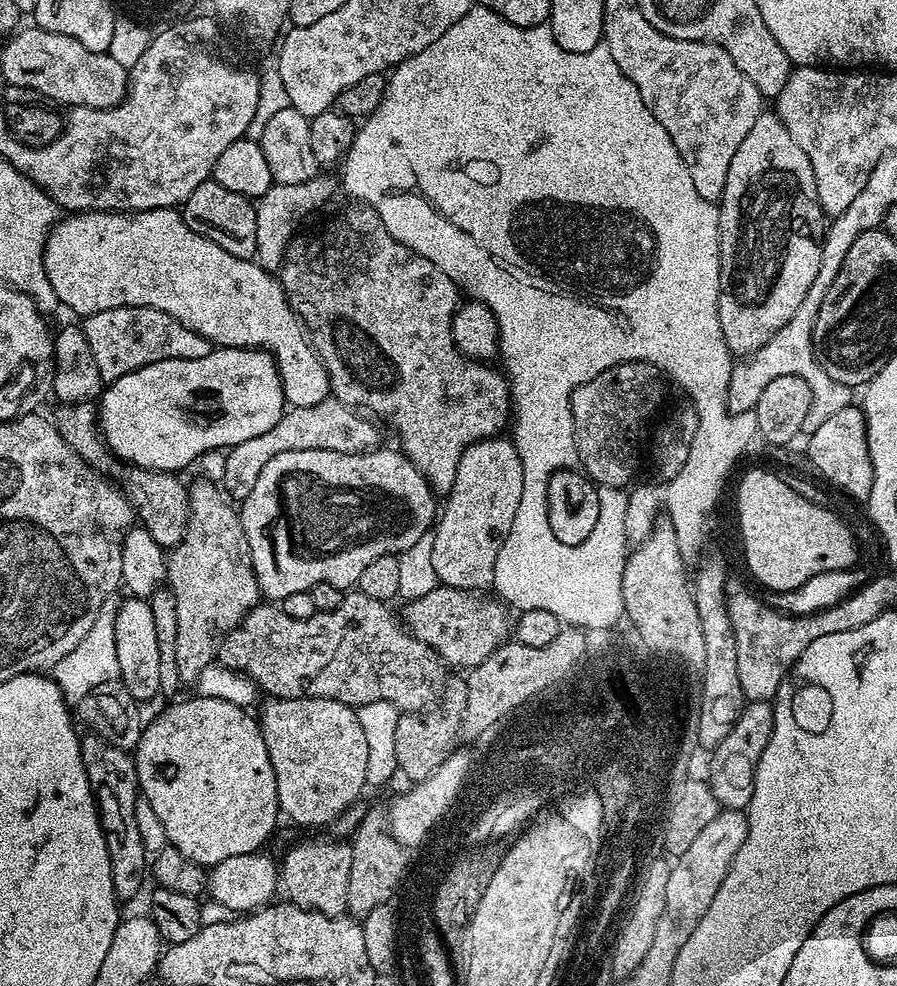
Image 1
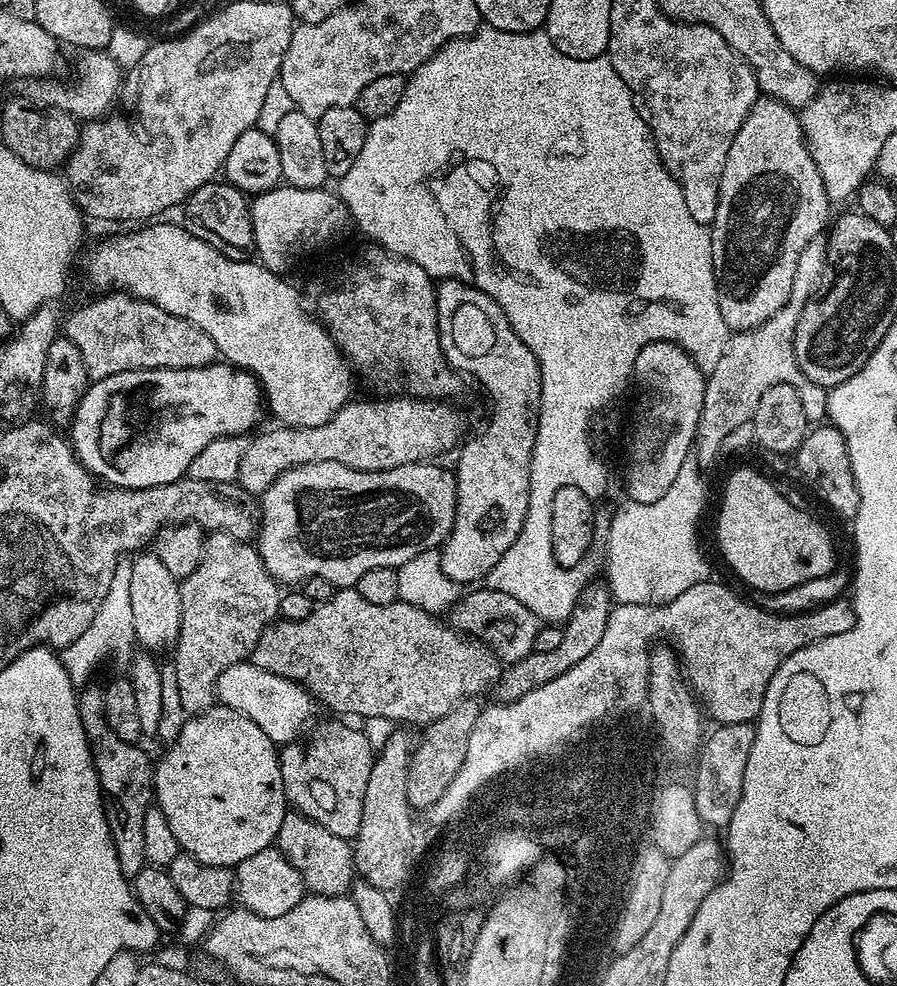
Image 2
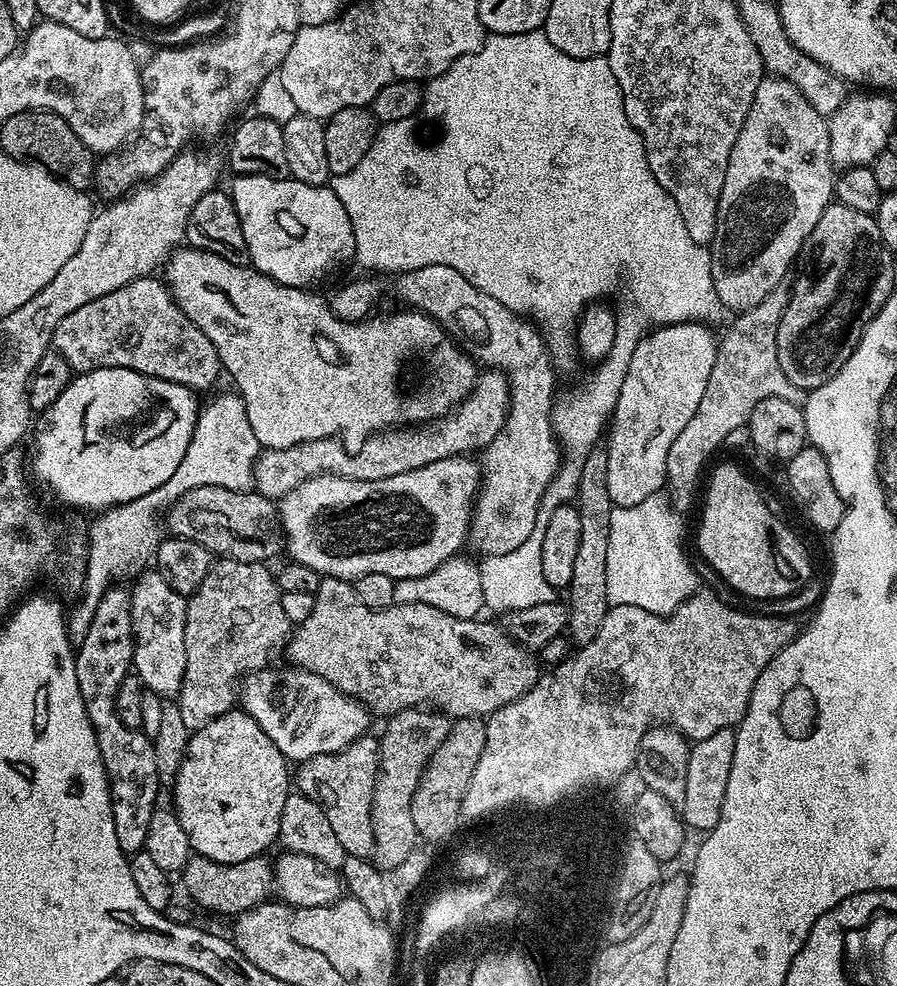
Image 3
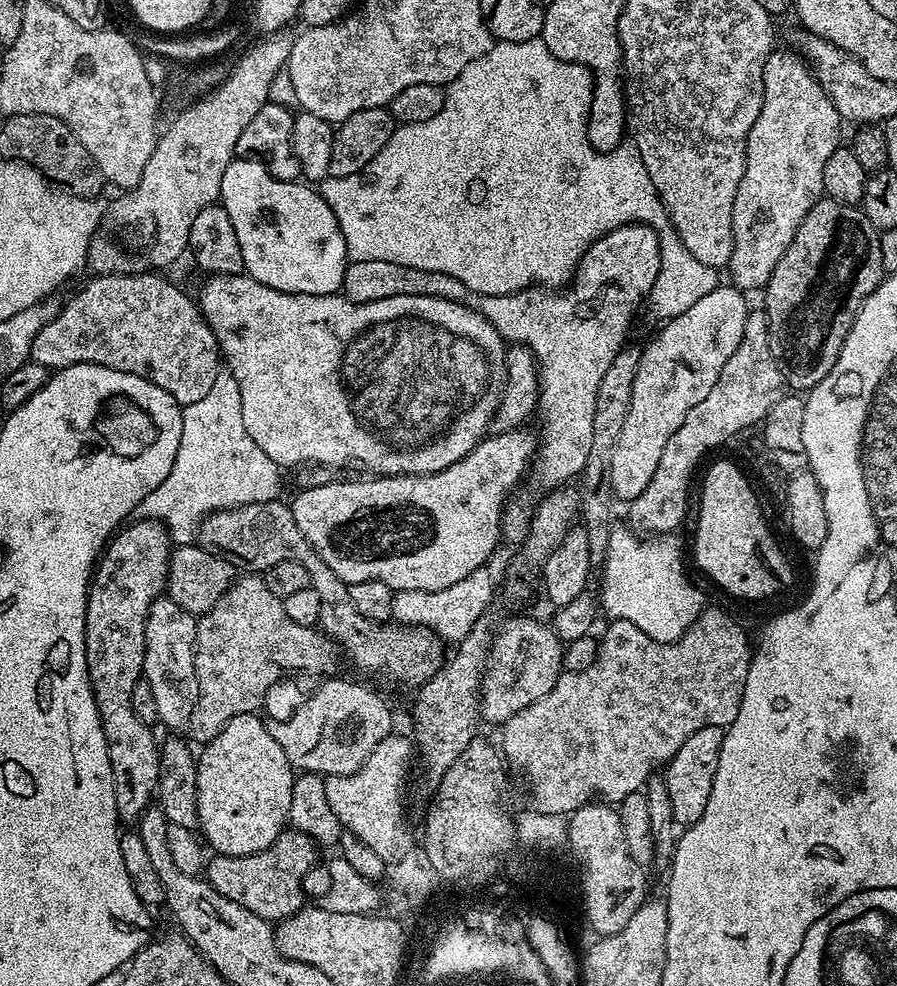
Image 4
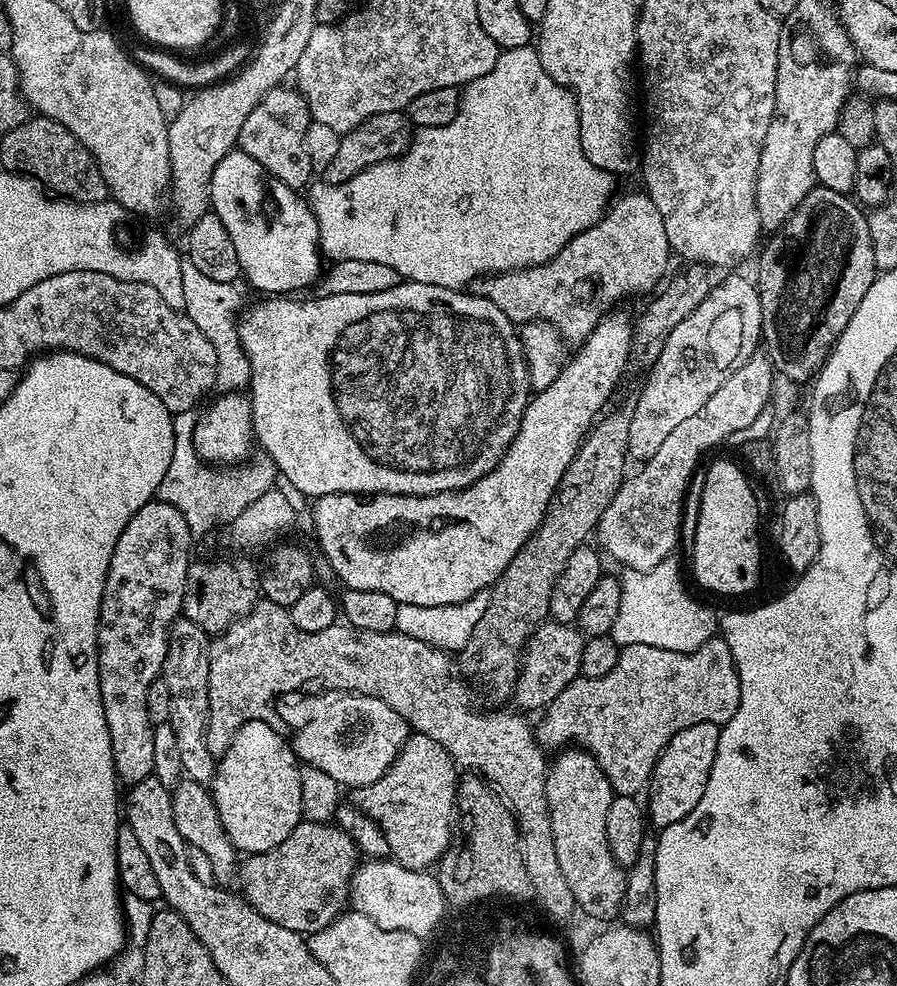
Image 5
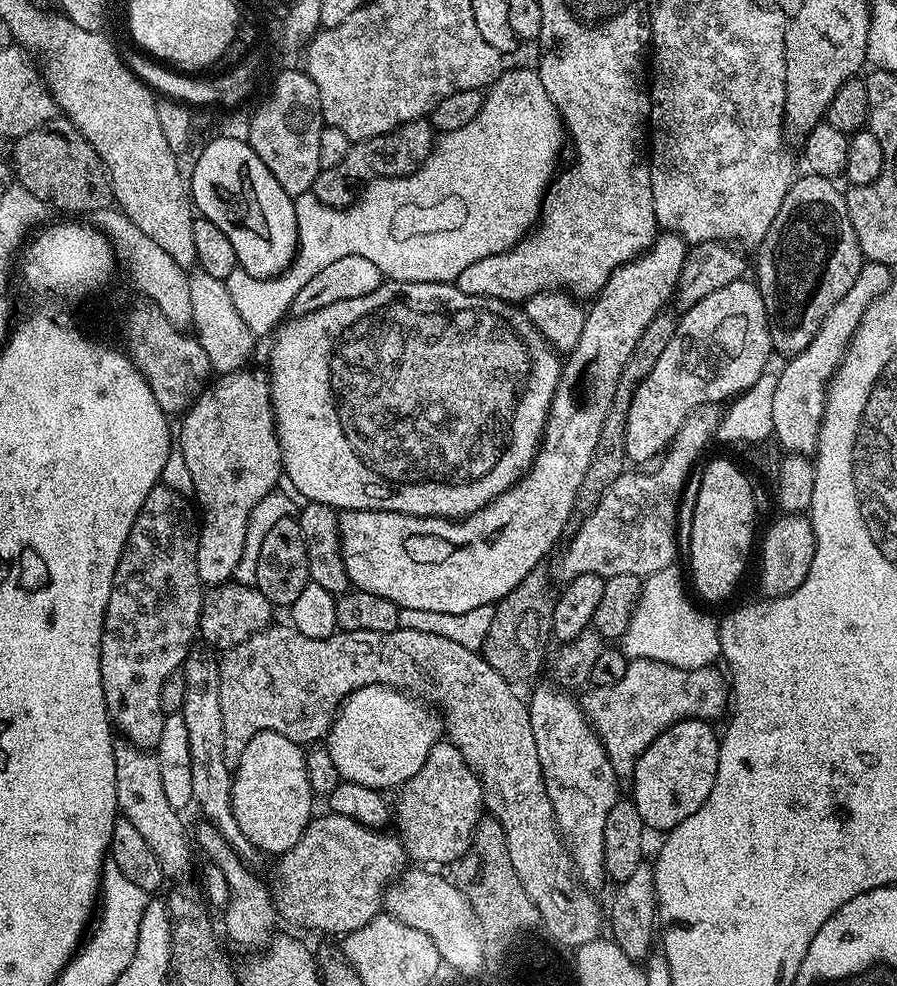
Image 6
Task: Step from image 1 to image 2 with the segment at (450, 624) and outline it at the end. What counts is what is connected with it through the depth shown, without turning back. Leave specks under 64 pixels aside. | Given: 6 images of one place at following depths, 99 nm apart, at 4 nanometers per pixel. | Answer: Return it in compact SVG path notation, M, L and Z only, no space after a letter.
M476 586L465 591L460 599L452 605L446 616L447 623L486 645L505 665L512 665L526 658L534 651L534 638L538 638L542 621L527 606L522 606L518 598L502 594L487 586Z

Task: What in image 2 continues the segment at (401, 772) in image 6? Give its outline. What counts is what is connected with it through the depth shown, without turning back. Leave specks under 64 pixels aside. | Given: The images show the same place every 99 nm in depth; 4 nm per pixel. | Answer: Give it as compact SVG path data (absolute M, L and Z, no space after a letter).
M250 662L226 666L222 674L218 674L216 698L223 707L238 710L238 714L246 714L246 718L250 718L250 722L254 722L254 726L258 726L258 730L262 730L262 734L266 734L266 738L270 738L277 746L299 741L304 727L311 722L312 715L315 714L316 708L318 709L312 693L307 692L298 682L290 678L282 678L278 674L270 674L270 670L262 670L262 666L254 666Z

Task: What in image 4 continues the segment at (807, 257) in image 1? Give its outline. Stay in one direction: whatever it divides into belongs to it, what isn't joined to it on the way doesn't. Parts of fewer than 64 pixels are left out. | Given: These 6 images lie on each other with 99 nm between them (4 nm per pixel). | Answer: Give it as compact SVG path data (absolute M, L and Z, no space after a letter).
M788 46L777 47L770 58L766 58L762 82L762 110L758 112L758 122L754 122L750 128L744 151L742 182L738 182L738 194L734 194L734 246L726 265L726 272L732 275L731 283L741 290L760 290L768 283L778 258L786 254L786 246L790 246L794 234L798 234L798 226L802 226L810 210L824 196L822 169L826 166L826 158L830 158L830 154L834 154L834 150L842 144L842 121L838 110L834 110L834 102L830 102L826 90L822 90L816 81L816 73L809 68L807 60L799 52Z

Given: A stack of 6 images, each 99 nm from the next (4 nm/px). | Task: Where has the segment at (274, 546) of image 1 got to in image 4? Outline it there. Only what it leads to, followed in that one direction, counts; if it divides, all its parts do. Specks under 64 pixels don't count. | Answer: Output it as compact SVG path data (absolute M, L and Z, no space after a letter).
M524 431L497 432L489 435L481 440L479 446L474 450L470 450L470 454L466 454L466 458L462 458L446 470L434 474L426 474L425 476L377 475L375 478L368 478L372 480L337 479L330 484L304 488L293 500L290 500L294 522L298 522L298 530L302 530L302 534L306 534L310 546L314 546L314 550L318 550L318 554L322 554L322 562L326 562L326 566L330 566L330 570L334 570L334 574L338 574L338 578L342 578L347 585L354 582L377 580L378 582L386 582L386 586L390 586L393 592L401 592L402 590L442 590L446 586L454 586L454 582L462 582L474 570L485 567L497 551L496 543L501 543L500 520L504 517L504 505L515 493L512 491L515 490L516 483L519 480L521 483L525 479L538 447L537 437L533 433L531 436L530 433Z

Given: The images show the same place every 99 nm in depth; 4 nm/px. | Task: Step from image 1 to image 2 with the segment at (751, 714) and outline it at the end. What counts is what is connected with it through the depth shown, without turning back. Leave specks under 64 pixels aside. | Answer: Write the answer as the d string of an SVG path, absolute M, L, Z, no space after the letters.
M755 723L722 724L713 727L713 732L707 733L696 761L696 780L692 787L694 806L698 806L698 818L701 825L712 828L727 829L730 818L734 818L734 806L738 806L738 798L742 798L742 778L746 778L746 758L750 758L750 746L754 746Z

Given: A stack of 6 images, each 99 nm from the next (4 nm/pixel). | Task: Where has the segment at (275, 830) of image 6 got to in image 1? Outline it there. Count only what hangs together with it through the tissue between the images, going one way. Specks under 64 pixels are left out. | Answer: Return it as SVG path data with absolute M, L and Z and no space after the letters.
M189 696L189 700L170 705L161 716L143 725L134 759L140 795L157 812L169 845L194 863L211 866L237 854L261 851L276 828L280 803L274 766L270 766L257 717L247 708L234 706L234 702L222 702L222 698Z

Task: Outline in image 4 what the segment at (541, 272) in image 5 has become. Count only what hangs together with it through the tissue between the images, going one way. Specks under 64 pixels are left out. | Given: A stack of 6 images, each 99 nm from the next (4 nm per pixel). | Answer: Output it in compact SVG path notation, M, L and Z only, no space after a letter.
M627 224L606 233L601 240L588 247L576 267L576 274L572 277L570 286L563 290L549 290L537 286L505 296L472 294L467 297L468 307L481 312L505 342L529 348L540 369L540 432L538 431L536 455L526 476L526 485L528 484L530 491L547 494L555 488L567 485L572 479L575 481L581 475L589 457L590 446L593 445L595 398L598 397L598 388L606 370L610 370L610 362L614 362L620 349L625 347L627 340L624 339L632 328L636 311L643 304L645 307L646 301L651 297L659 269L660 235L648 224Z

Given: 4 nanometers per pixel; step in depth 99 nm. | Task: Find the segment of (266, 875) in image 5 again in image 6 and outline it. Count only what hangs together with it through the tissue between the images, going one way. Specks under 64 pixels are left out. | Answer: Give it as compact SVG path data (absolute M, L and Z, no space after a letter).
M329 811L328 816L317 815L308 825L302 834L302 838L290 850L286 850L277 860L276 864L276 884L274 888L274 903L276 911L281 917L284 916L292 924L297 924L300 928L309 928L312 932L333 932L337 938L343 937L349 932L360 930L362 926L366 926L370 921L381 915L384 908L384 893L388 891L390 885L405 871L406 865L409 863L410 857L404 851L404 841L400 839L399 835L388 833L388 830L381 830L378 828L367 828L358 822L354 822L354 818L346 818L342 814L334 811Z

